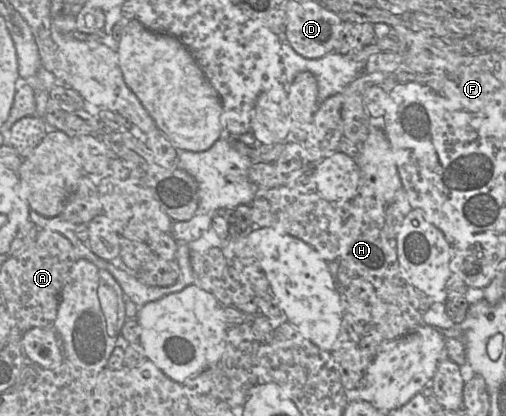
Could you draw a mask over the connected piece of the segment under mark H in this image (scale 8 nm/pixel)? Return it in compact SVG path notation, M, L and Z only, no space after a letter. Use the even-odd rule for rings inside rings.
M362 178L357 196L337 202L348 202L351 206L350 217L343 223L333 203L325 200L318 193L302 194L286 185L271 189L257 189L250 206L255 229L272 227L299 238L313 247L325 261L337 261L340 266L346 268L351 278L358 278L354 279L344 291L339 290L345 300L345 315L338 342L340 347L329 351L333 355L343 386L347 390L355 390L366 385L367 368L376 356L378 347L383 342L399 338L422 325L423 312L414 308L408 300L406 294L408 281L405 279L405 272L402 271L398 262L390 262L390 247L396 246L396 240L386 237L387 206L375 197L371 187L362 184Z

